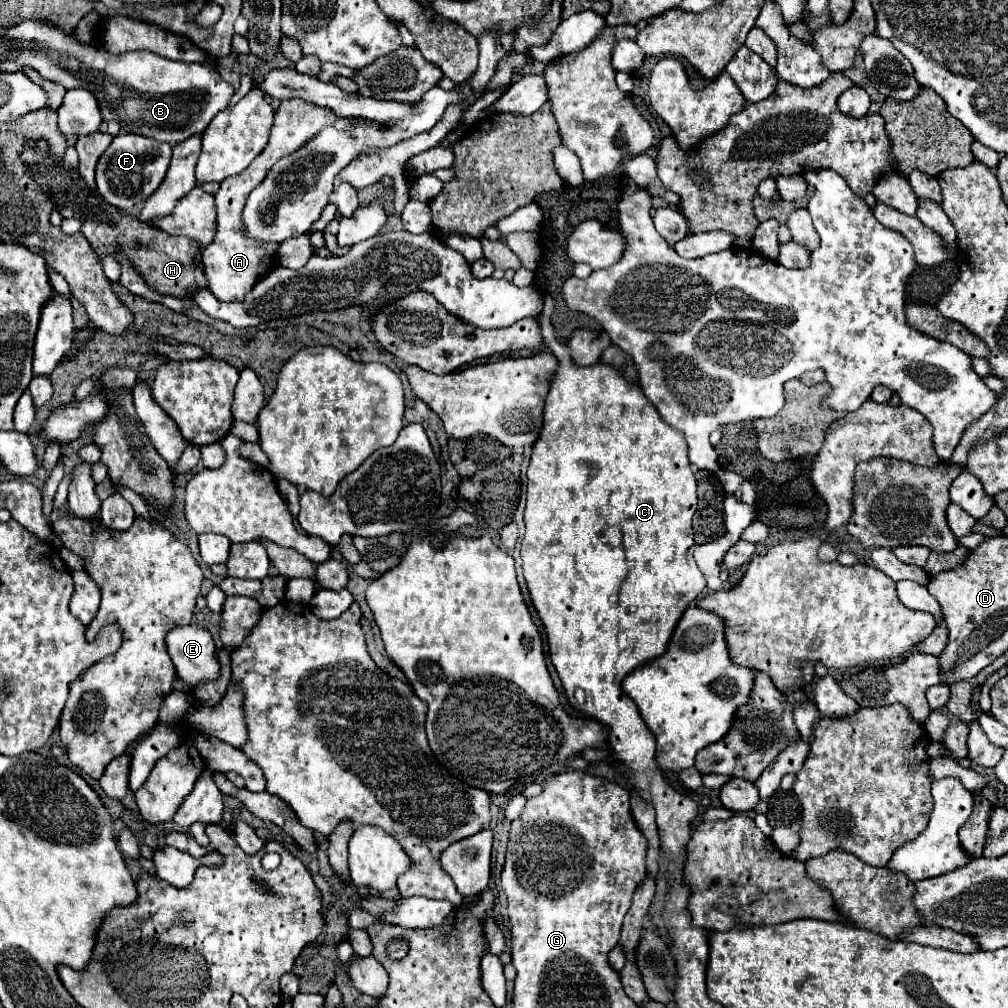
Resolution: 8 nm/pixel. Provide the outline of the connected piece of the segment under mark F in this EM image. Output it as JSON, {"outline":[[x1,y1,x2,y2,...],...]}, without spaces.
{"outline":[[121,133,113,139,107,151,97,163,97,193,113,207,121,211,133,209,137,203,147,201,147,197,161,185,171,163,171,145,143,135]]}

